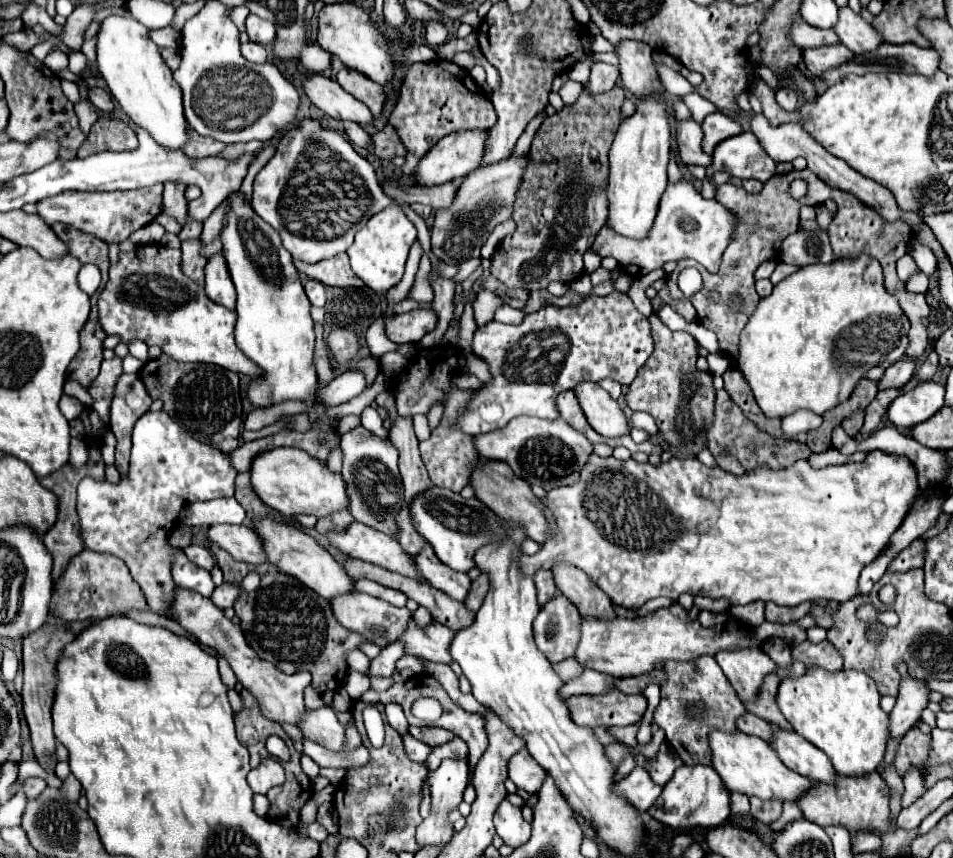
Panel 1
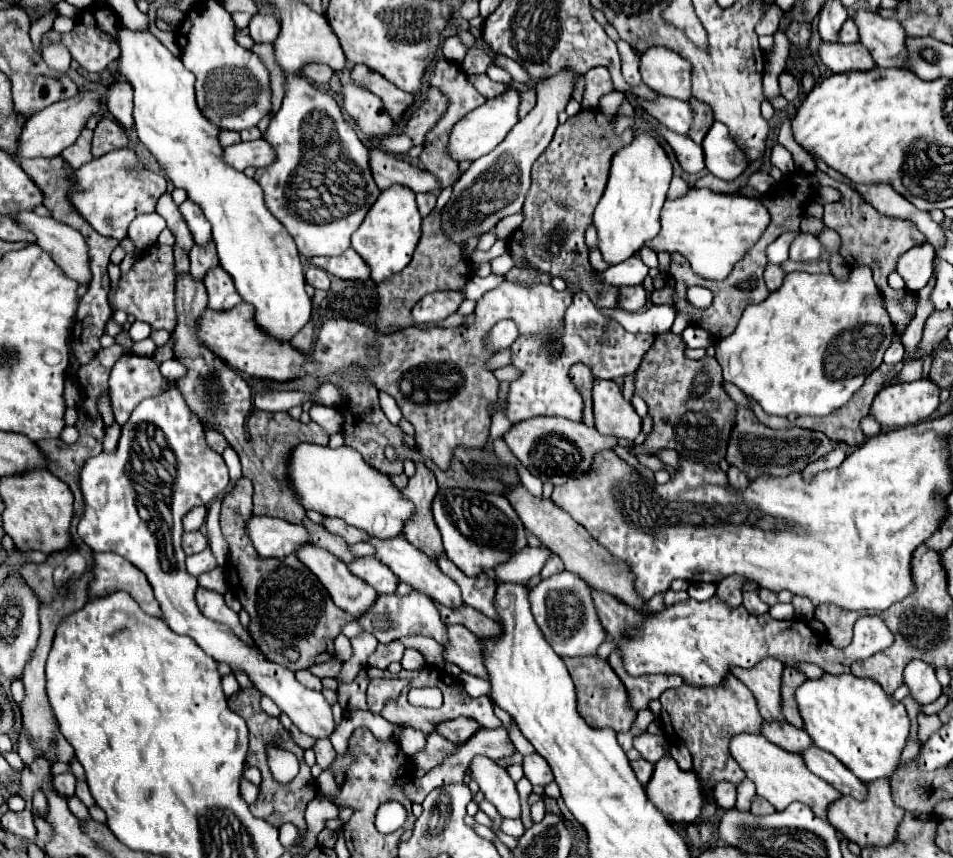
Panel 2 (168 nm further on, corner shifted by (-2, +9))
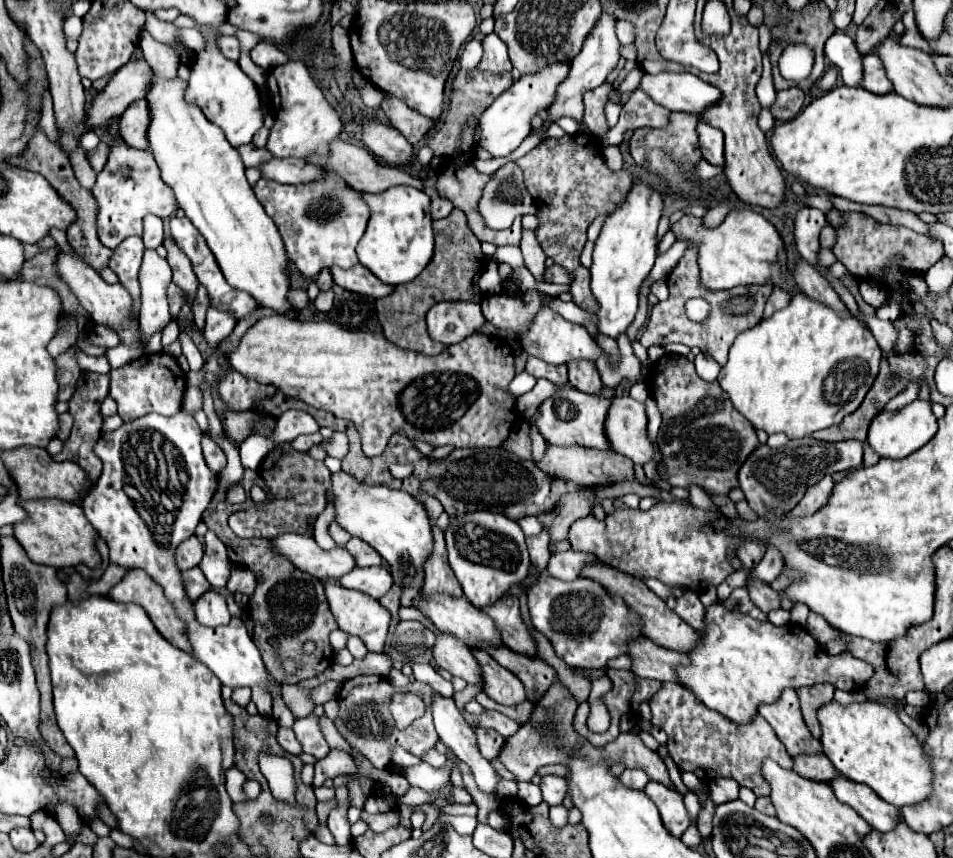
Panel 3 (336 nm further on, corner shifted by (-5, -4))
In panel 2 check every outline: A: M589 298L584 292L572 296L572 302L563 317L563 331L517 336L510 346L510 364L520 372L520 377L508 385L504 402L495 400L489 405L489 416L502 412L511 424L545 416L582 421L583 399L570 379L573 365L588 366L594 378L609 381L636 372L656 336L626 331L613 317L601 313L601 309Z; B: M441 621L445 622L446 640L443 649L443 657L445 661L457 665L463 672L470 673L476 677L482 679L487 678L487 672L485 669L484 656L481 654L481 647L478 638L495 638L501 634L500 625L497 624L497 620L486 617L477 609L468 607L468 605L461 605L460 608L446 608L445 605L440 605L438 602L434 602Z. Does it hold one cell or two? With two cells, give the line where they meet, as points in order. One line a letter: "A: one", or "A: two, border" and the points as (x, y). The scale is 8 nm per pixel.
A: one
B: two, border (446, 625), (452, 623), (462, 624), (478, 637)

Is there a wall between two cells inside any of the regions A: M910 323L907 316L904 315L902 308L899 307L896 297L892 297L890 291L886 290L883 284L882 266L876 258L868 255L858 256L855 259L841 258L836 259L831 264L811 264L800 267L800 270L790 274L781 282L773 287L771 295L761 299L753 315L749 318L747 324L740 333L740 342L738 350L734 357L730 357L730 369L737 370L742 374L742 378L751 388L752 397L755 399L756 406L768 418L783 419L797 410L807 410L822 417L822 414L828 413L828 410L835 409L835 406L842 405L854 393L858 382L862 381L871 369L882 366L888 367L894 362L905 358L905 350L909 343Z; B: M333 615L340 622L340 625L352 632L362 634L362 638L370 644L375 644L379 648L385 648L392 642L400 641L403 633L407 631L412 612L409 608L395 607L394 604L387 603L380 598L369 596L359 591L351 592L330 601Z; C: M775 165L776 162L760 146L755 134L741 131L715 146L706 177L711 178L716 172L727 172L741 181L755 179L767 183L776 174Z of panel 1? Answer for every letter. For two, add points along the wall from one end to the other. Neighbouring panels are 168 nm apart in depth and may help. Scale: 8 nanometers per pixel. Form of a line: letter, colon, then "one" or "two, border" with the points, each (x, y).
A: one
B: one
C: one

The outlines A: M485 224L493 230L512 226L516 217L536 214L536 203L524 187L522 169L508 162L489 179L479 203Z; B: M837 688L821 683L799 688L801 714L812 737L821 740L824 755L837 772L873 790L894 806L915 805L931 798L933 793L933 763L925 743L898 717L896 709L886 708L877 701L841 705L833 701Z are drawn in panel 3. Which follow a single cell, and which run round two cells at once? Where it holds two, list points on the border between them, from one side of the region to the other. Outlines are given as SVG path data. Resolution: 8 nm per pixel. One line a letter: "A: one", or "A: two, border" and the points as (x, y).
A: one
B: two, border (832, 701), (822, 705), (816, 711), (817, 720), (820, 725), (820, 738)

